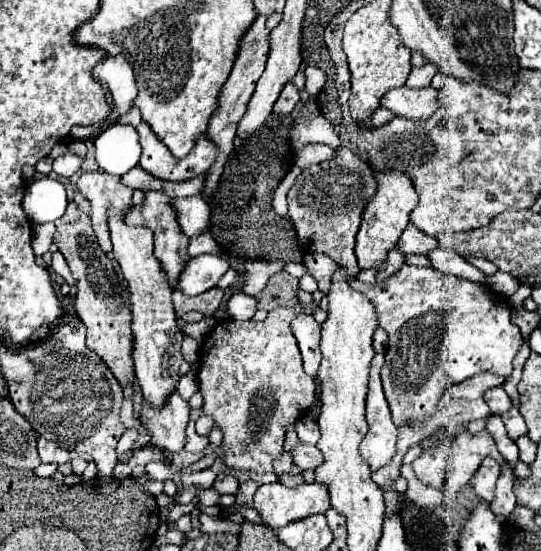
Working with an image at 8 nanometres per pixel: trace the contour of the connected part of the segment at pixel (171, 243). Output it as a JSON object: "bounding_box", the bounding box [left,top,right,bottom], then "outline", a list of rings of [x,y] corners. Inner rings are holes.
{"bounding_box":[124,191,190,289],"outline":[[[148,191],[146,193],[146,199],[144,199],[144,205],[138,207],[130,207],[130,211],[126,213],[124,221],[128,225],[144,225],[148,229],[152,229],[154,233],[154,255],[158,257],[158,261],[164,265],[164,271],[168,273],[168,279],[170,279],[170,285],[176,289],[176,283],[178,283],[178,275],[182,273],[184,265],[188,263],[190,255],[188,255],[188,237],[182,235],[182,229],[178,227],[178,221],[176,221],[176,215],[174,215],[174,209],[170,207],[170,197],[166,197],[164,193],[160,191]]]}

